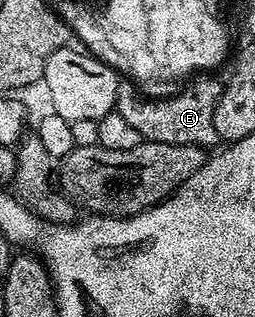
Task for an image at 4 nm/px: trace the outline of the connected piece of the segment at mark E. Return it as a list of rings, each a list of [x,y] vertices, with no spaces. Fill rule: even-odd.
[[[119,79],[114,107],[133,128],[140,130],[143,140],[168,142],[176,146],[194,144],[207,150],[213,149],[219,143],[216,134],[216,106],[220,102],[224,87],[221,79],[194,80],[183,92],[166,96],[163,100],[153,100],[152,97],[138,92],[137,87],[139,85],[133,79]]]

